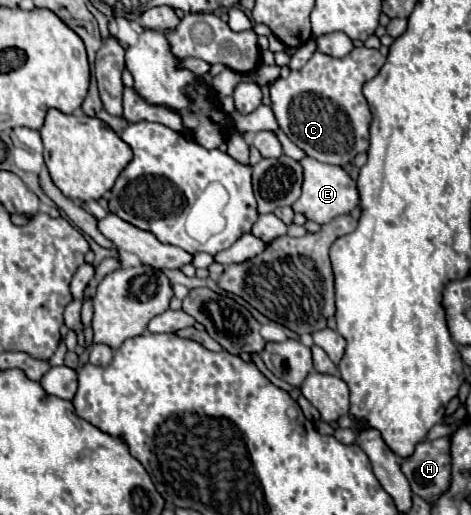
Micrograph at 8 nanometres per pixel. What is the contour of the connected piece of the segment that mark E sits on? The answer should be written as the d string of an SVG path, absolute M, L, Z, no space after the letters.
M304 157L298 161L304 169L304 183L302 183L302 195L292 205L296 213L306 215L306 219L312 219L316 223L328 223L336 215L346 215L358 205L358 189L356 183L350 179L350 175L342 167L332 167L326 163L320 163L312 157Z

